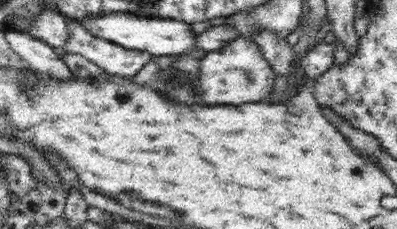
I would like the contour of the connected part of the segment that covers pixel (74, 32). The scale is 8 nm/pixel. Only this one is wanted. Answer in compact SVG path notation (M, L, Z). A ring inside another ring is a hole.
M67 17L68 34L60 51L66 55L80 55L103 68L116 79L133 77L151 61L151 54L127 49L110 39L94 34L86 24Z

